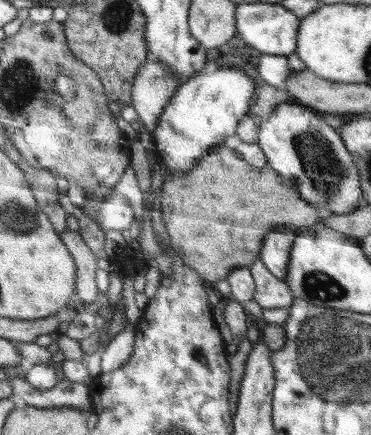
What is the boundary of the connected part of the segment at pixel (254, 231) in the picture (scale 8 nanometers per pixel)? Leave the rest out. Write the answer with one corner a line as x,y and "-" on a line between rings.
225,144
214,147
197,161
187,173
166,175
161,187
161,213
171,237
171,245
182,256
183,263
197,270
199,275
215,284
225,279
235,267
251,267
262,256
263,239
279,227
295,229
320,225
326,213
299,197
298,190
287,186
271,167
258,168
247,162
242,154

